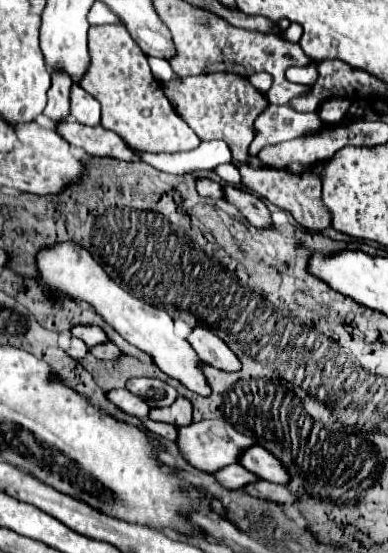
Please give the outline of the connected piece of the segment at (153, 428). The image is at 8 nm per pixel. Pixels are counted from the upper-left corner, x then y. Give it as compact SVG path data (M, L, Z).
M151 419L143 421L143 425L145 425L147 431L151 431L151 433L157 435L157 437L171 439L171 441L175 441L175 437L177 437L177 427L175 427L175 425L169 425L169 423L157 423L157 421L151 421Z

